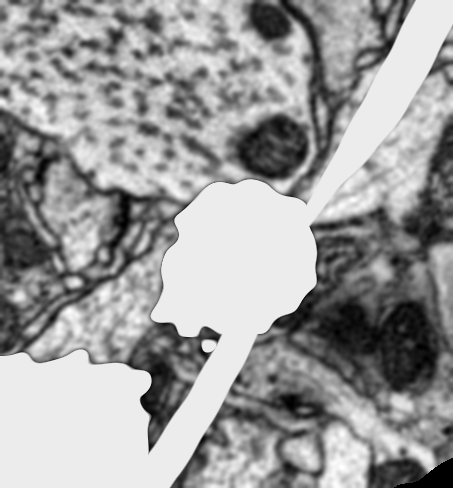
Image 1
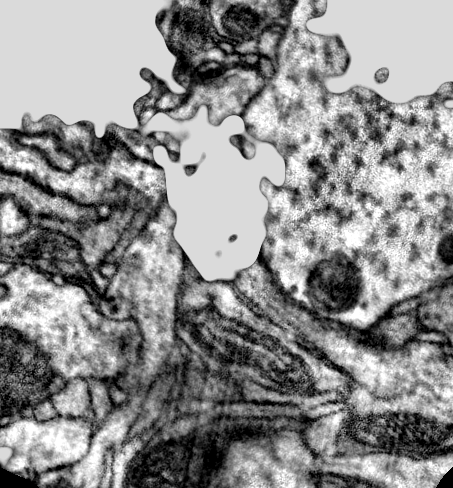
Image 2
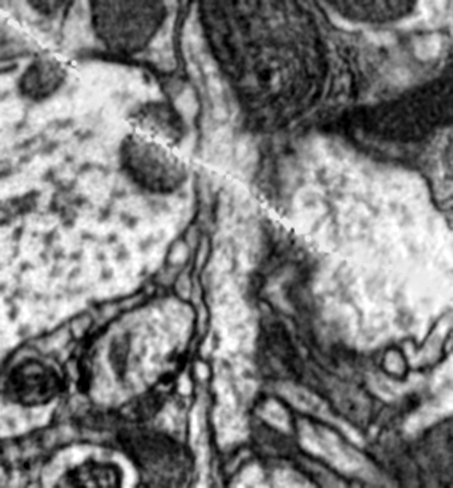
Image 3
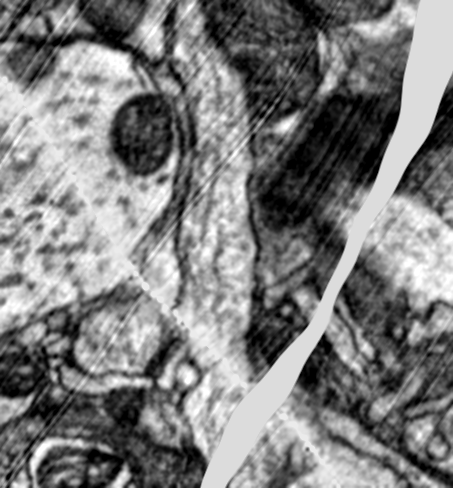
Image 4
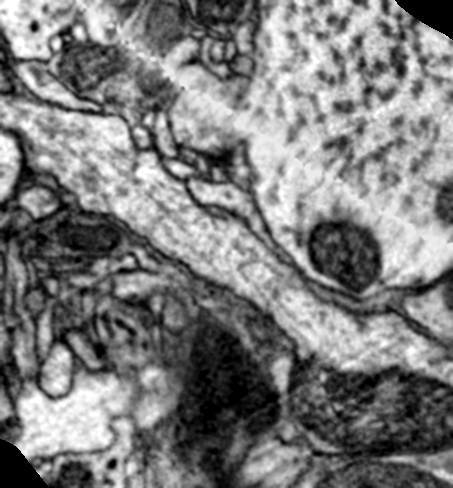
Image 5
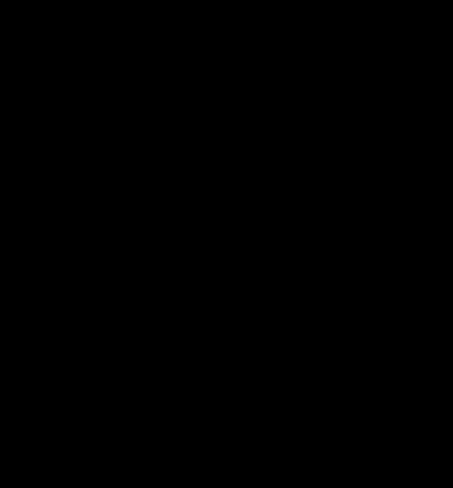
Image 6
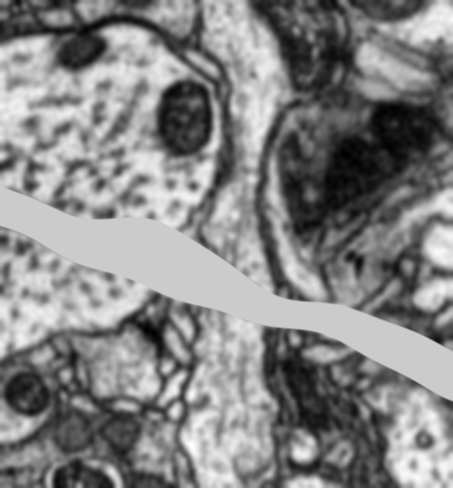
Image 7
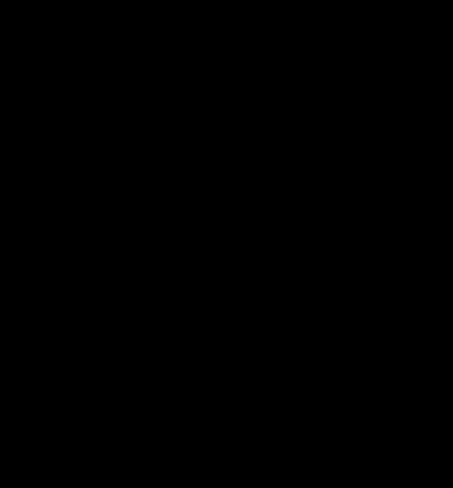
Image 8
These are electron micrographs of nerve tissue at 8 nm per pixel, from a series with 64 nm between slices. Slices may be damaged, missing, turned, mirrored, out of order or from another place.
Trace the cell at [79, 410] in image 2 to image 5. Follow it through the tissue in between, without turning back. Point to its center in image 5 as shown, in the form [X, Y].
[54, 377]

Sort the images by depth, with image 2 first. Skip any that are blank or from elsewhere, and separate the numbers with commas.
2, 1, 7, 5, 4, 3

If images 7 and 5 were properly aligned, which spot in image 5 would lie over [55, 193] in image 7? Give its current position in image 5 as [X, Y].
[348, 112]

